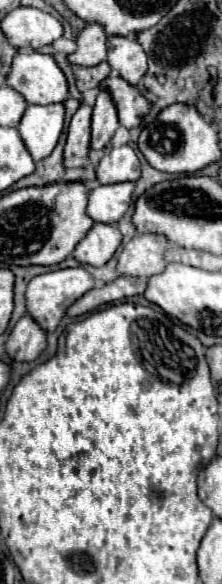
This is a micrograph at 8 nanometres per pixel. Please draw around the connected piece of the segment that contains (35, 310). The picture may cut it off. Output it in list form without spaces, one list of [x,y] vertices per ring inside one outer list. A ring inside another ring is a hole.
[[[83,267],[57,269],[57,271],[49,271],[49,273],[37,275],[35,279],[31,279],[31,283],[27,285],[27,291],[25,291],[27,313],[35,319],[35,323],[45,333],[53,333],[57,329],[59,321],[63,319],[67,307],[73,305],[79,297],[83,297],[89,289],[93,289],[93,285],[95,285],[95,279]]]

